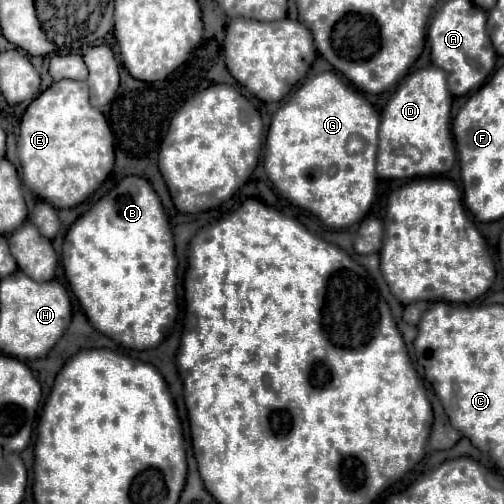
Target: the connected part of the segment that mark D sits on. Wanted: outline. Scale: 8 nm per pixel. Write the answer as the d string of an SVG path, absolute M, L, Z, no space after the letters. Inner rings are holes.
M436 66L420 68L408 74L398 90L392 94L384 109L375 109L380 116L380 140L376 170L382 178L420 178L448 172L454 166L456 150L450 132L450 108L452 94L446 86L446 72ZM416 148L418 158L412 158L408 150Z

